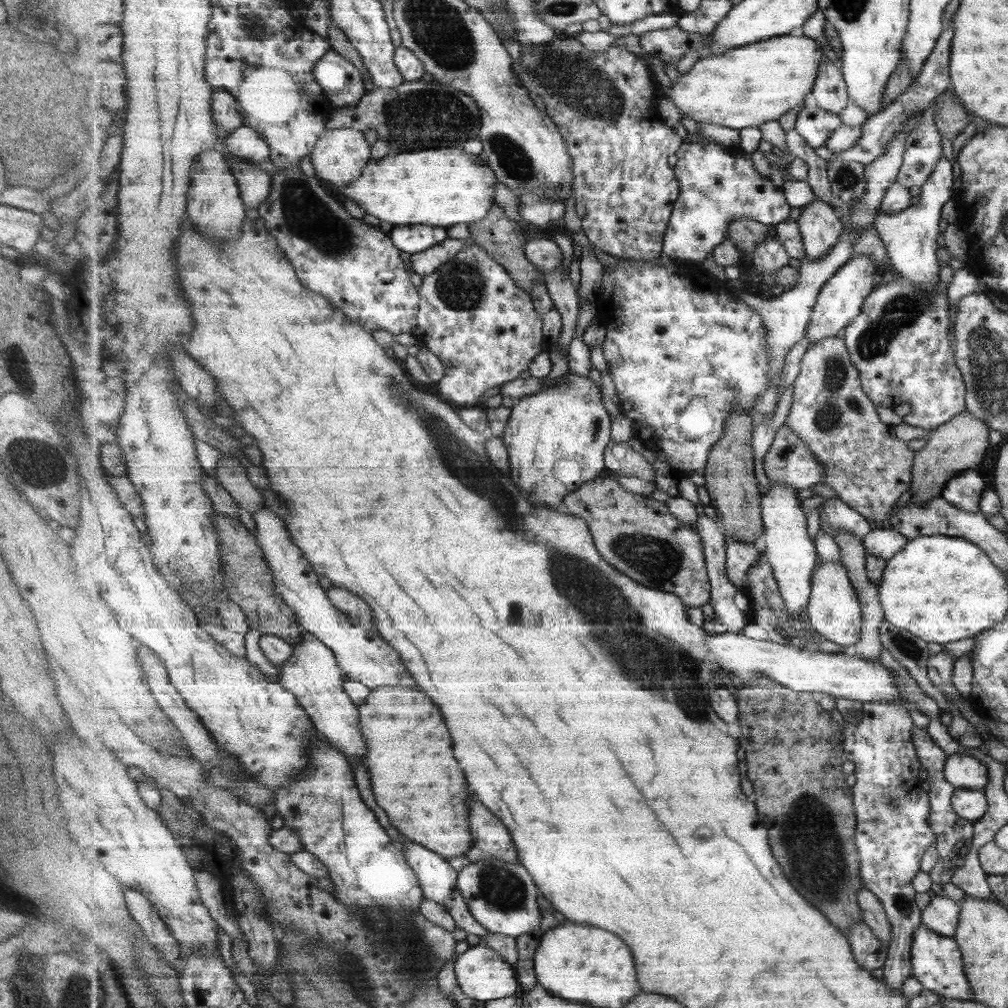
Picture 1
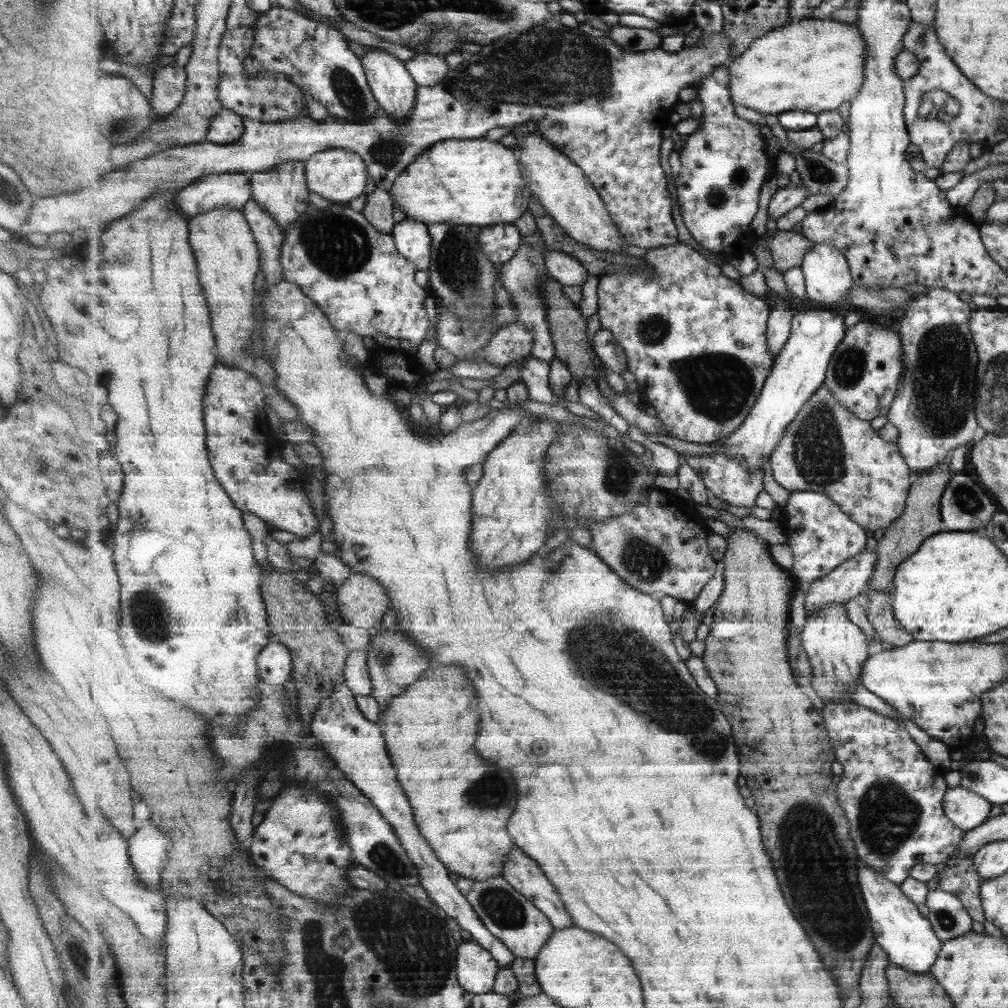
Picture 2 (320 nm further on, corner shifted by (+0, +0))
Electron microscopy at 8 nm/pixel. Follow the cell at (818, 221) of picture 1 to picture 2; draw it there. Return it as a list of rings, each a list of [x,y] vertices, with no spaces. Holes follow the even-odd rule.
[[[814,244],[809,249],[809,253],[805,255],[801,269],[806,279],[806,298],[827,311],[841,310],[841,308],[851,306],[847,302],[847,297],[849,297],[849,292],[854,289],[854,280],[844,253],[829,244]]]

